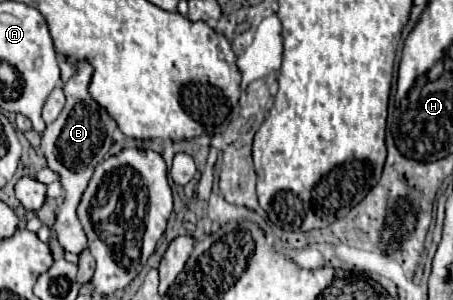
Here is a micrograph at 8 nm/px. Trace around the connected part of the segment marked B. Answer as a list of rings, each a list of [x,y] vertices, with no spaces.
[[[79,60],[77,70],[71,76],[71,80],[67,80],[67,84],[63,84],[63,92],[67,96],[63,112],[59,114],[59,118],[55,122],[47,124],[45,132],[41,134],[41,150],[47,158],[47,166],[55,174],[59,174],[61,186],[65,190],[65,196],[63,196],[63,202],[59,206],[57,220],[55,220],[55,234],[57,234],[63,250],[69,250],[75,254],[79,254],[81,250],[87,248],[87,238],[85,238],[85,232],[77,218],[77,206],[93,176],[95,166],[109,154],[109,150],[113,146],[111,136],[113,136],[113,130],[117,128],[115,120],[107,114],[107,110],[101,108],[99,104],[95,104],[95,100],[89,94],[91,76],[93,76],[91,64]]]

